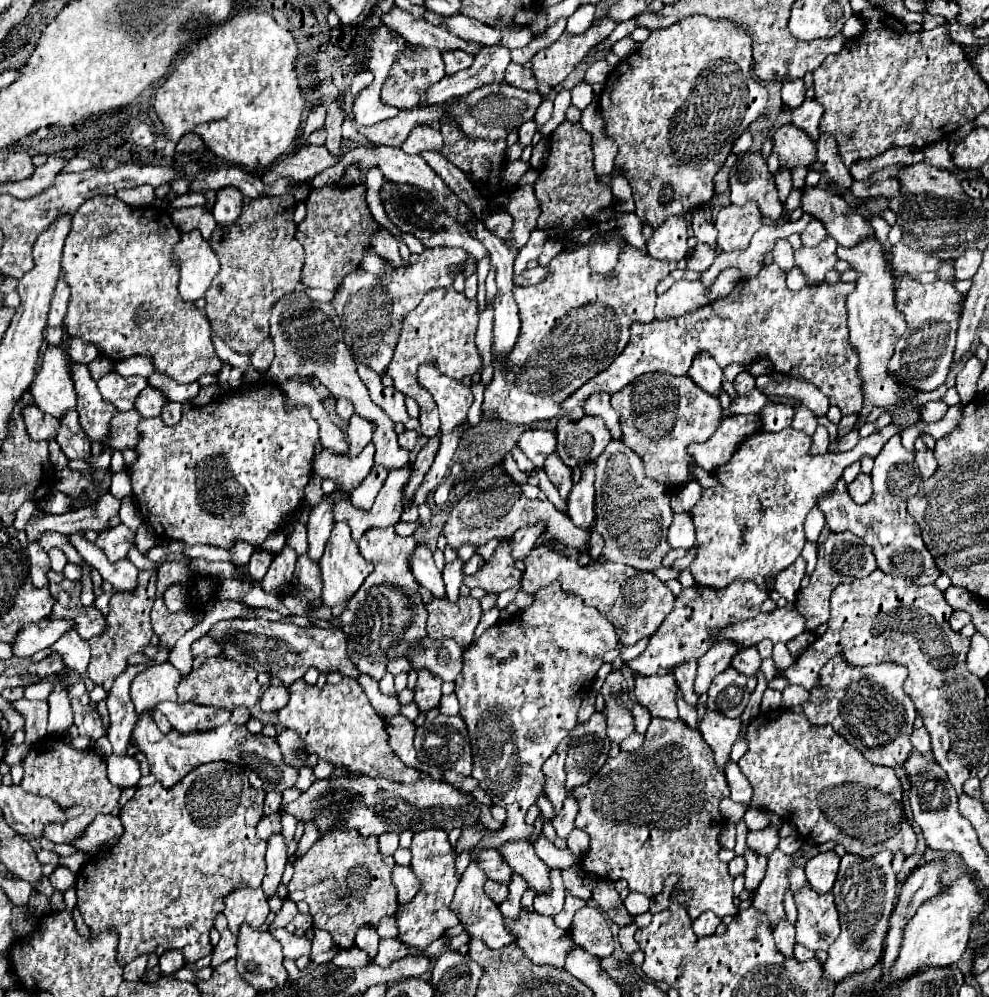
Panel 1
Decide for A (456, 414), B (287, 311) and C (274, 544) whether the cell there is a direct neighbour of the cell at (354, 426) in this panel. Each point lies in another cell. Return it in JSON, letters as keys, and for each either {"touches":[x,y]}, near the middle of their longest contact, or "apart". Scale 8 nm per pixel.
{"A":"apart","B":{"touches":[366,421]},"C":"apart"}

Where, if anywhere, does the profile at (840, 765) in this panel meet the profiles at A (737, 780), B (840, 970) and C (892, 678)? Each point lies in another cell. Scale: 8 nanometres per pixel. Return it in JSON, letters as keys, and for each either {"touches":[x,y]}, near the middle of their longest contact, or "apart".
{"A":{"touches":[747,780]},"B":{"touches":[870,856]},"C":{"touches":[846,741]}}

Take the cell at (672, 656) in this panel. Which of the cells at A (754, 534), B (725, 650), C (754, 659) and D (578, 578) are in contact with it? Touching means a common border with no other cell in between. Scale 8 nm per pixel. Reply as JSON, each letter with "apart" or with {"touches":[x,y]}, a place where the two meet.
{"A":{"touches":[730,584]},"B":{"touches":[705,651]},"C":"apart","D":{"touches":[665,617]}}

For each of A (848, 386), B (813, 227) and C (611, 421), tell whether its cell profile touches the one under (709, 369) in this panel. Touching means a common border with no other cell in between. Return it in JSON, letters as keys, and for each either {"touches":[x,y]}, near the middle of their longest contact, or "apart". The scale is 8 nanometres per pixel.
{"A":{"touches":[709,356]},"B":"apart","C":"apart"}

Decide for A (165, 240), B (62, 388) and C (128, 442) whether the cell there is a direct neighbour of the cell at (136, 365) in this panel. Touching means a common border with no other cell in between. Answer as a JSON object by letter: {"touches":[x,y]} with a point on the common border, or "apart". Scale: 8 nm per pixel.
{"A":{"touches":[137,355]},"B":"apart","C":"apart"}

